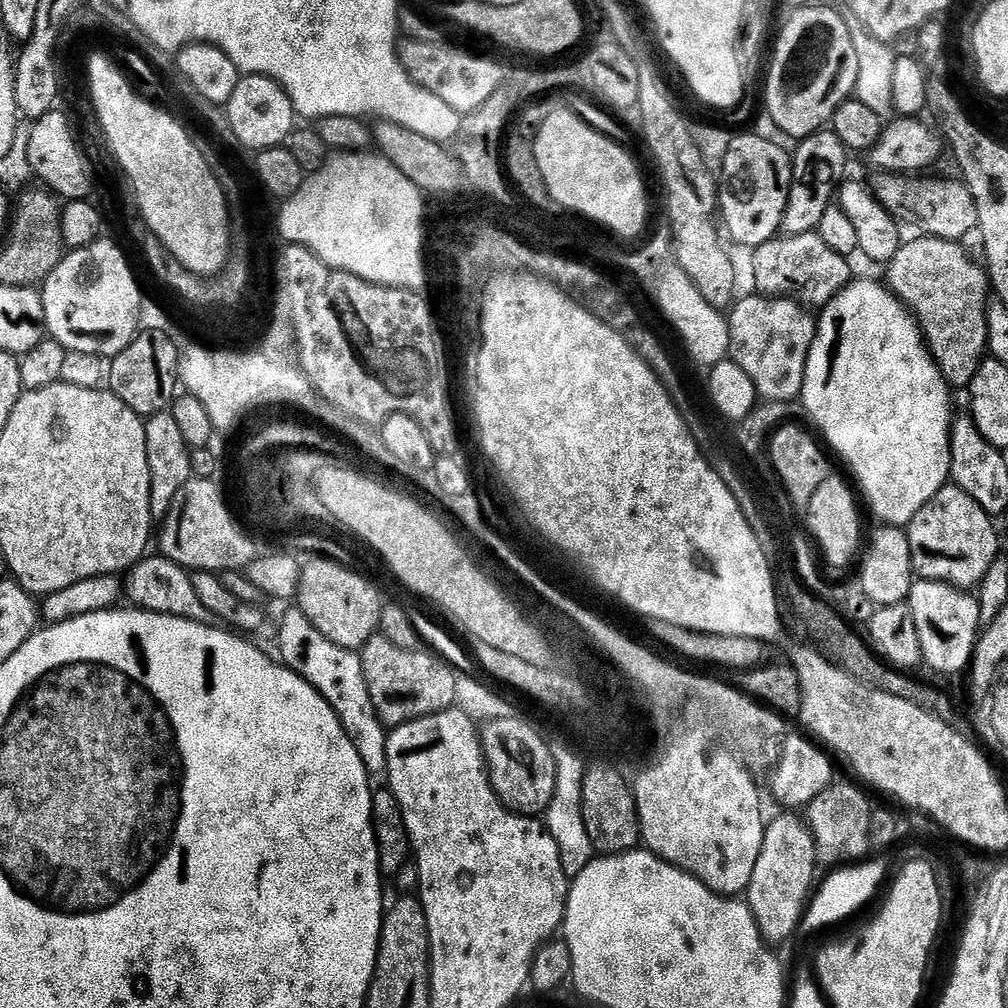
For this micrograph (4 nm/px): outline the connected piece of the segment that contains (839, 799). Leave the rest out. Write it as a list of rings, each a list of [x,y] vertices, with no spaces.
[[[834,782],[806,805],[806,823],[808,831],[812,833],[817,861],[821,865],[848,866],[863,861],[869,855],[870,818],[874,804],[868,801],[869,793],[863,787],[860,788]]]

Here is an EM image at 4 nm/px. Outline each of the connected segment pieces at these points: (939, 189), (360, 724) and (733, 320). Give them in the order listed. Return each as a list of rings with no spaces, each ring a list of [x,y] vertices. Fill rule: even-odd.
[[[881,172],[875,177],[876,181],[871,181],[870,187],[876,193],[878,202],[891,216],[895,216],[897,221],[905,225],[913,224],[920,228],[921,233],[929,236],[937,236],[943,240],[963,241],[963,236],[968,236],[977,231],[980,227],[978,222],[978,205],[974,203],[974,194],[970,194],[968,185],[963,179],[956,180],[923,180],[925,177],[920,174],[901,174],[898,172]]]
[[[299,607],[289,608],[292,609],[280,620],[279,659],[285,668],[296,672],[310,686],[314,686],[322,698],[326,698],[329,706],[336,711],[336,717],[342,722],[350,742],[354,742],[358,758],[362,758],[369,774],[383,773],[388,766],[386,746],[389,729],[380,721],[374,708],[361,653],[338,646],[338,642],[330,642],[330,638],[321,634],[318,626],[314,626],[314,622],[310,622]]]
[[[751,295],[745,300],[737,299],[731,309],[732,316],[730,312],[727,317],[729,357],[750,374],[757,397],[764,399],[765,396],[768,402],[795,401],[804,385],[806,358],[816,337],[816,320],[805,305],[795,300]]]

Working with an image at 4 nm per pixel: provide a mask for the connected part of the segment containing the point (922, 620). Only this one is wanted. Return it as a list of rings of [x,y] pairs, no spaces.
[[[917,579],[907,601],[914,626],[918,626],[918,642],[922,644],[922,664],[940,676],[956,676],[969,671],[976,640],[982,631],[980,602],[971,591],[955,588],[941,580]]]

